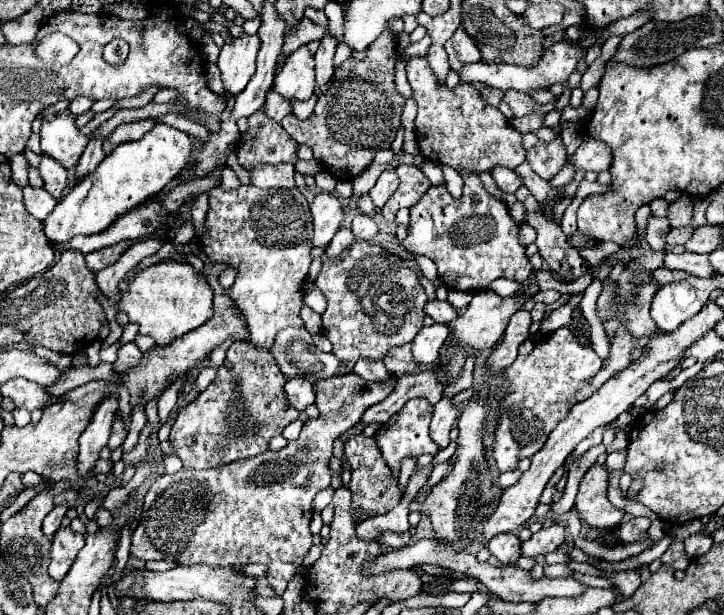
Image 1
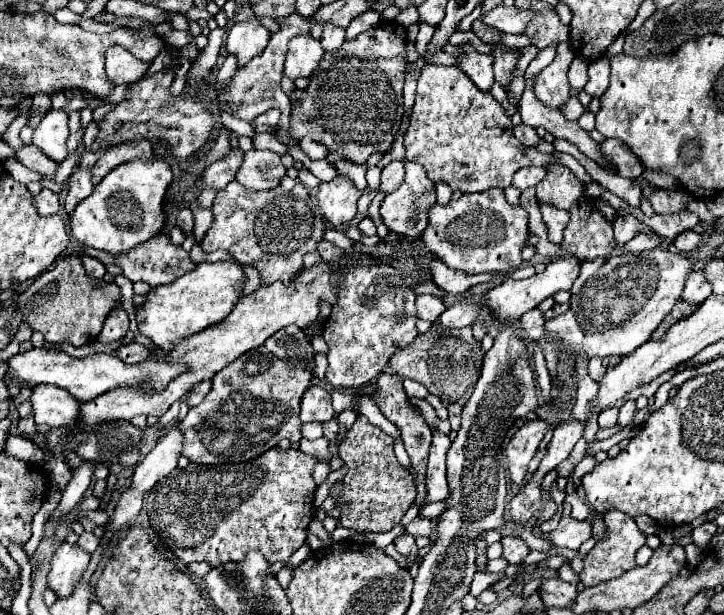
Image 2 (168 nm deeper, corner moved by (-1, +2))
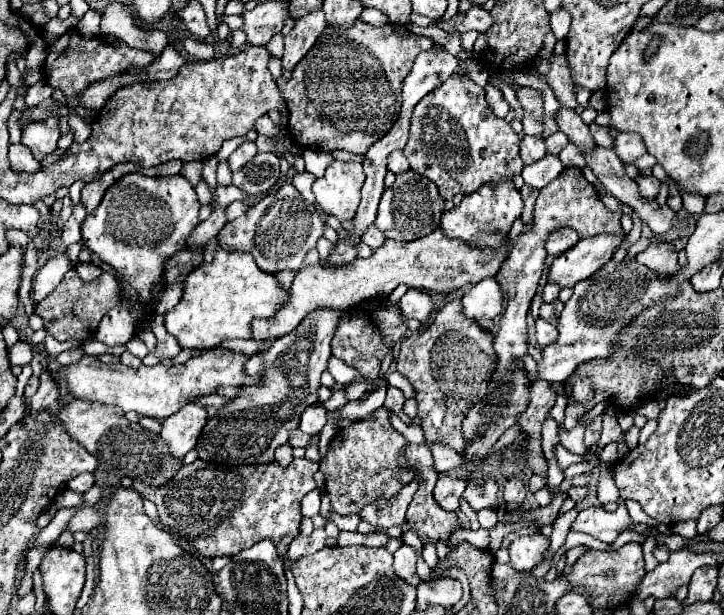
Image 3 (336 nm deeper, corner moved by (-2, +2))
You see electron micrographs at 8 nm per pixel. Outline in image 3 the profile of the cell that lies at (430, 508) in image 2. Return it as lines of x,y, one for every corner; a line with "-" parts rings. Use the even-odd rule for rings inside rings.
484,508
484,510
478,512
478,522
480,522
480,526
484,530
490,530
498,522
498,516
496,516
496,512
492,508

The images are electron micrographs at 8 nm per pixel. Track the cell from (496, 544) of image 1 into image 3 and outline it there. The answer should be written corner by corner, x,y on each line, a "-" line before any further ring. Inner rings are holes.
542,534
520,536
510,544
510,566
514,570
530,570
538,566
544,558
546,548
550,546
548,538

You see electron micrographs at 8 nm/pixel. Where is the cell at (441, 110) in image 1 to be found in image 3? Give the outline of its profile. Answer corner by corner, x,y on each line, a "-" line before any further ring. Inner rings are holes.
450,76
416,104
410,122
410,138
402,152
414,172
430,178
442,198
452,200
454,194
466,196
488,182
518,176
524,168
518,142
520,138
510,124
494,116
488,108
484,88
474,84
468,76

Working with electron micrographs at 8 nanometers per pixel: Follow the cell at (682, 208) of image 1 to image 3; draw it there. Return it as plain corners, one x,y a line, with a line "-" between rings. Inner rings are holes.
640,176
638,188
640,188
640,194
646,200
654,200
656,194
658,194
658,190
660,190
660,180
654,178
654,176

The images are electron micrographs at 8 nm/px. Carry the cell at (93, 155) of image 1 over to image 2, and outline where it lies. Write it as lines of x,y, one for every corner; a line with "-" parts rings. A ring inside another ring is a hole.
79,168
71,178
69,178
69,194
65,198
65,210
71,216
71,212
75,210
75,204
79,204
79,200
87,198
87,194
93,192
93,184
91,184
91,170

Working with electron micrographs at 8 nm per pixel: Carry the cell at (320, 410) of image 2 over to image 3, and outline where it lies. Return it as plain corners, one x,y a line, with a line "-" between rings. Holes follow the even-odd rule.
312,404
300,416
300,430
312,436
312,434
318,434
326,422
328,422
328,410
320,404

